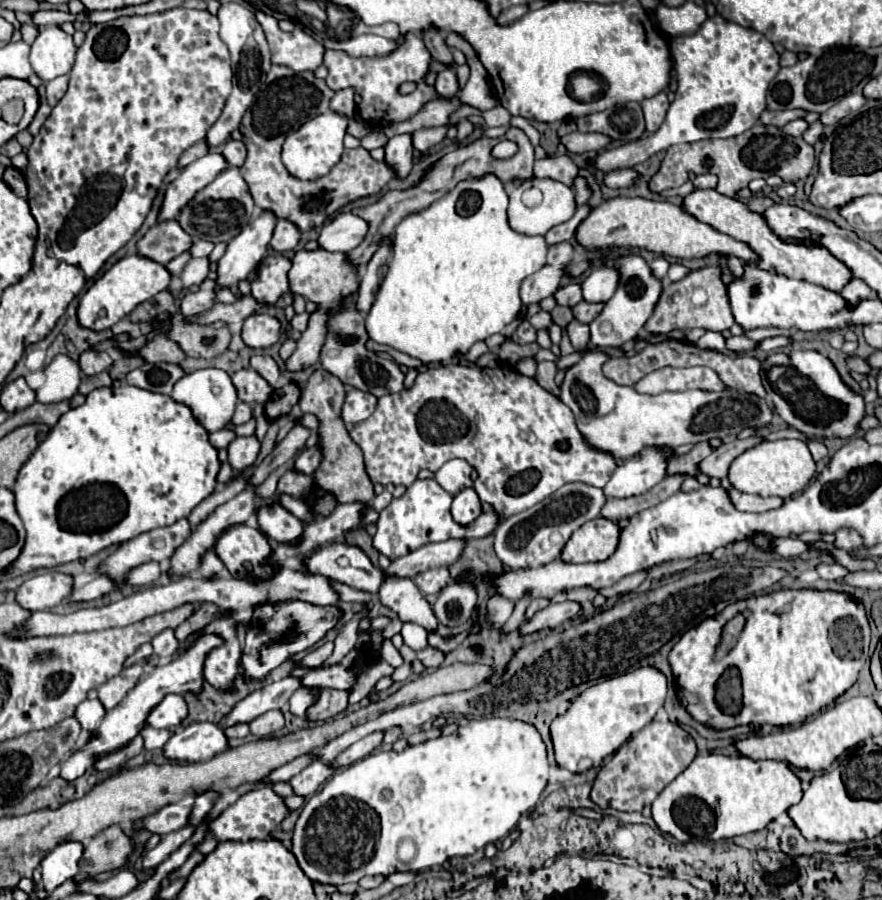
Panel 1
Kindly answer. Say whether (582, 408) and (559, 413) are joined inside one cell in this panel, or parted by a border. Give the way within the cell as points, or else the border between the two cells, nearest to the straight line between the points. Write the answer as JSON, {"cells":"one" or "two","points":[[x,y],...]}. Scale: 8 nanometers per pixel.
{"cells":"two","points":[[558,396],[573,411],[577,428],[581,431],[581,434],[585,435],[585,440],[591,446],[609,452],[619,462]]}

